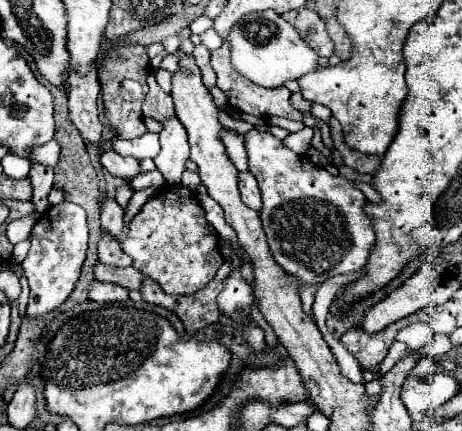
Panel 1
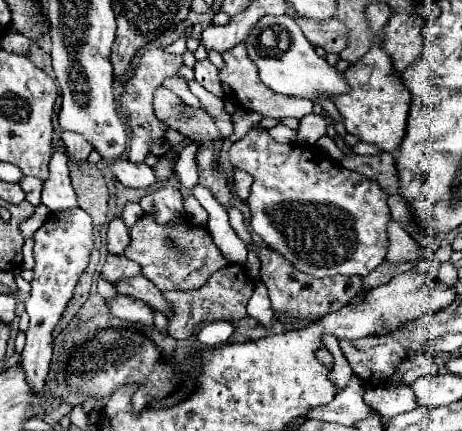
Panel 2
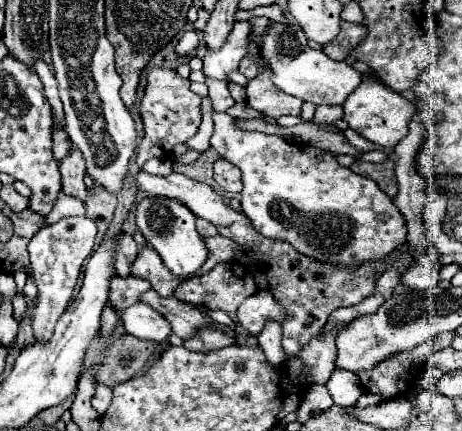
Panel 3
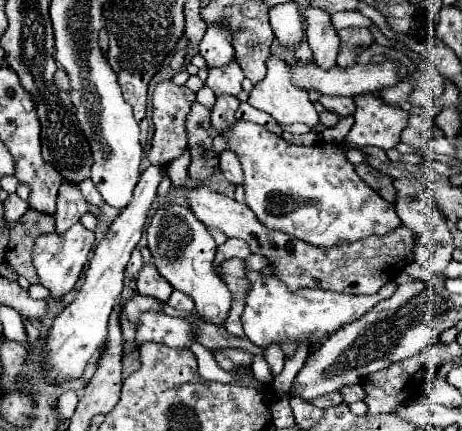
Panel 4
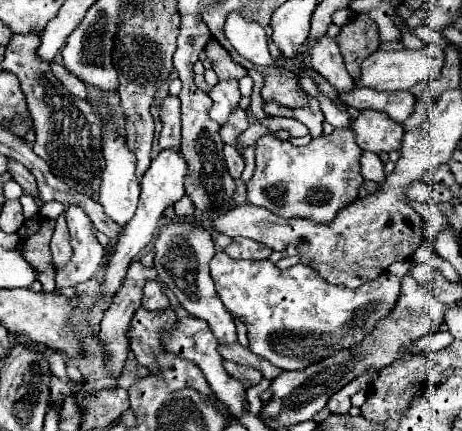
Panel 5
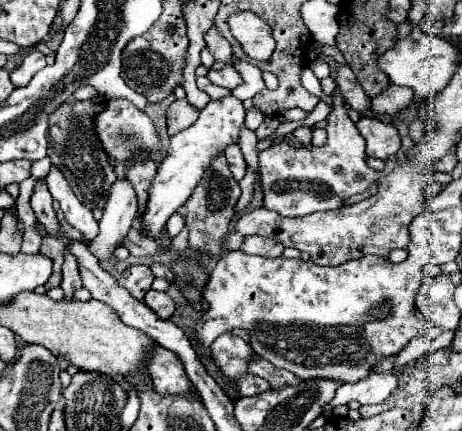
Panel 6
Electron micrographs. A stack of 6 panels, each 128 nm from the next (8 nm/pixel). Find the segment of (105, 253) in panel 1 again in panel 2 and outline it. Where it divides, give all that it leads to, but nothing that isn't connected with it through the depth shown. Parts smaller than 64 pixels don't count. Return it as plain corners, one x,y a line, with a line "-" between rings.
108,254
106,264
102,266
100,276
106,278
108,282
116,282
116,280
124,280
124,278
132,278
140,274
140,266
132,260
128,260
126,256
116,256
116,254

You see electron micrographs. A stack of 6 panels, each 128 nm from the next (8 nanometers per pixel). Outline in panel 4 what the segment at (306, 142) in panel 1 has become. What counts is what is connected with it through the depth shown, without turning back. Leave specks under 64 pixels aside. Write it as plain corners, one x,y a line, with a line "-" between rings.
322,96
319,102
324,106
324,110
334,112
338,116
350,116
354,112
354,98
344,98
344,96

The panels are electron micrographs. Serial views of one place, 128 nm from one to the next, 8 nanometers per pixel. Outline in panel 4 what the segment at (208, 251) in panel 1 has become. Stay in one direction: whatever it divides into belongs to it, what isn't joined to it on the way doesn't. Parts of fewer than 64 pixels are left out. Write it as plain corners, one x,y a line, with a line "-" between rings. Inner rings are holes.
228,238
222,246
218,246
216,248
216,260
214,260
214,264
220,264
220,262
224,262
224,260
228,260
228,258
246,258
246,256
250,256
250,248
248,248
248,244
244,244
244,240
240,240
240,238
-
144,264
140,274
138,274
138,292
140,294
150,294
154,298
158,298
160,302
168,302
170,294
172,294
172,284
168,284
168,280
164,280
164,276
160,276
160,272
156,270
154,264

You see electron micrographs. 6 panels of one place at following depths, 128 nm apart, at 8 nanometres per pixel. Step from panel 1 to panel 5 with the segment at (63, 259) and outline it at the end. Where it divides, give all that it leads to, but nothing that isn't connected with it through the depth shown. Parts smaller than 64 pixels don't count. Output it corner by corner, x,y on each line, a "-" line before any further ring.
68,206
68,228
70,228
70,246
72,258
64,266
56,266
56,288
76,286
90,280
102,264
104,248
96,240
90,218
78,206

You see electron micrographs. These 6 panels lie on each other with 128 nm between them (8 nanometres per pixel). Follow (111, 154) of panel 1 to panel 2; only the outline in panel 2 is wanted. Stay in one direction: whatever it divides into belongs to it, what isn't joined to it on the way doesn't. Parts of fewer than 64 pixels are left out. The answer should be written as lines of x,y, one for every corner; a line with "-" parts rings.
116,160
112,164
112,174
128,188
150,188
156,182
154,170
144,162
134,164
130,160

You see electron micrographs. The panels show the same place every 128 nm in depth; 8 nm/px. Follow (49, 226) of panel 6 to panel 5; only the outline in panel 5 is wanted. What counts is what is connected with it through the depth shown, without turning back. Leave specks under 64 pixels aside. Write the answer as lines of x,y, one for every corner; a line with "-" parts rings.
8,158
8,174
26,190
26,192
30,192
34,198
38,196
38,186
36,186
36,180
34,180
34,176
18,162
18,160
12,160
12,158

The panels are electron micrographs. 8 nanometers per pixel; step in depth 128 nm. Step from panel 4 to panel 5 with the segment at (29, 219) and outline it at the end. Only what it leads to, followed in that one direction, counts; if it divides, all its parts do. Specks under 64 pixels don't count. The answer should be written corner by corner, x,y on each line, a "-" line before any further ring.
42,218
38,232
22,240
22,256
36,270
36,280
42,284
44,292
54,292
54,264
50,254
50,238
56,220

